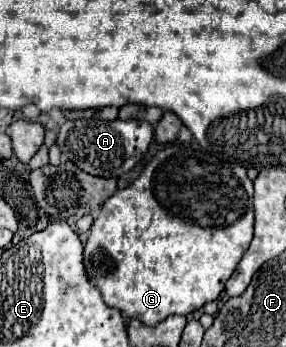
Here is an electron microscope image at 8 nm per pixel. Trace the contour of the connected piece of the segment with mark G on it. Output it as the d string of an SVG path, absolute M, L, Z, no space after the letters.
M177 145L165 147L161 149L141 171L141 175L125 189L113 193L101 207L99 217L95 219L95 223L91 225L89 231L89 239L85 243L85 269L89 279L99 287L103 299L107 305L113 305L115 309L119 309L125 317L129 319L139 319L145 325L157 325L161 323L165 317L169 315L189 315L195 309L201 309L205 303L215 301L221 291L225 289L227 279L233 275L237 263L241 261L245 249L249 249L249 243L253 239L253 181L247 177L247 169L243 165L235 165L235 163L225 163L219 161L211 155L203 155L203 153L193 153L189 149L181 149Z

